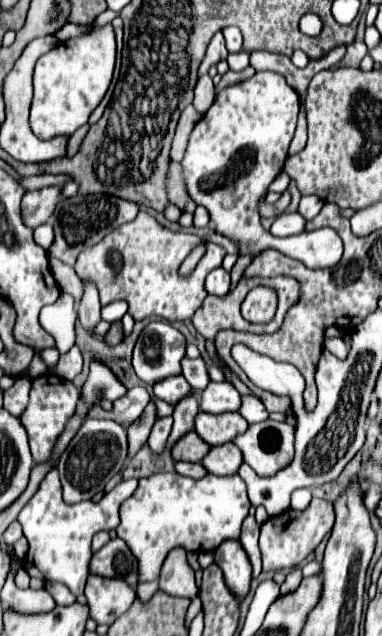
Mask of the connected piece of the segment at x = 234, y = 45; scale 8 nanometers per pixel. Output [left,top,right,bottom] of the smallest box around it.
[221,26,243,52]

